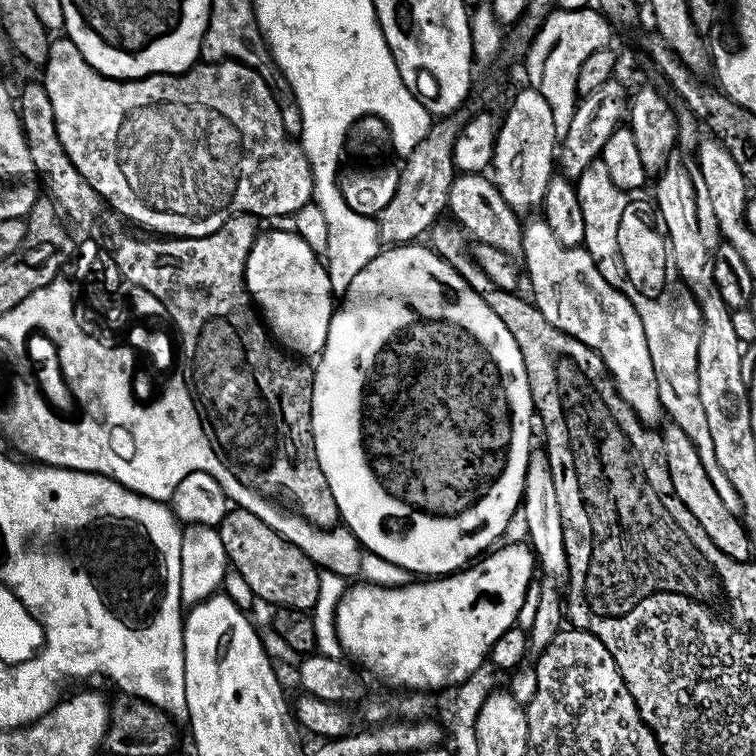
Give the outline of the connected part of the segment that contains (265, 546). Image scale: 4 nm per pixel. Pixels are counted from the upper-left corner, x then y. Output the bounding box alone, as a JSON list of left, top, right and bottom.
[218,507,314,606]

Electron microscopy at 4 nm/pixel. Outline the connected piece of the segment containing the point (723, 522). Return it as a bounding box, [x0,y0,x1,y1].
[662,423,754,561]

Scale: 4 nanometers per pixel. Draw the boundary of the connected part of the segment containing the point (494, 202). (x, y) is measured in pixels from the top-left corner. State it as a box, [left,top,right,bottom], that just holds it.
[447,173,524,260]

